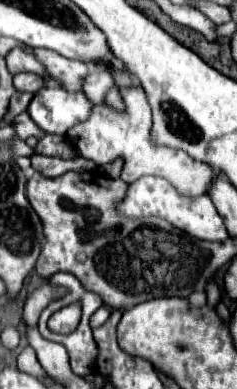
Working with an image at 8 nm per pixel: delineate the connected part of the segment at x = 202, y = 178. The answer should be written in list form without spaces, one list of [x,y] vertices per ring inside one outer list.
[[[135,81],[130,88],[120,88],[119,91],[126,107],[123,113],[116,112],[105,104],[95,105],[89,120],[79,126],[73,126],[67,132],[69,142],[76,147],[79,155],[93,161],[97,166],[103,166],[103,163],[112,162],[118,157],[125,158],[121,180],[125,180],[127,184],[139,180],[141,176],[151,174],[171,182],[171,186],[179,194],[185,194],[187,198],[207,194],[217,172],[209,164],[193,160],[183,150],[171,150],[165,146],[155,146],[151,142],[152,112],[147,96],[138,81]]]

